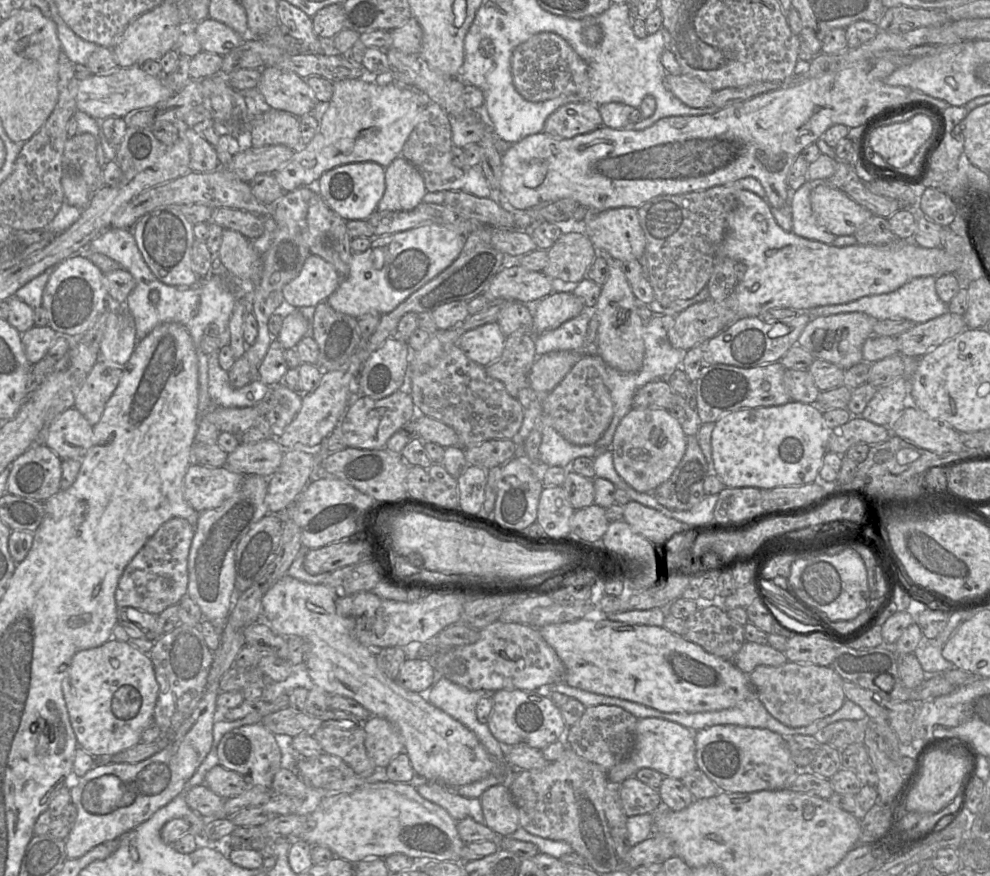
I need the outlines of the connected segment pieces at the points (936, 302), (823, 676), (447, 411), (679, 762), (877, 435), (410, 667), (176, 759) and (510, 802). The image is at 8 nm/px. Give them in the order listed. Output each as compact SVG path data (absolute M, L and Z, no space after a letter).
M935 276L917 277L892 292L863 296L854 301L842 304L814 307L805 312L807 312L810 317L862 312L871 316L874 320L907 319L915 324L925 323L945 314L948 311L948 305L945 304L937 295L935 282Z
M787 661L781 666L757 666L748 676L767 711L788 727L803 727L837 712L845 702L843 679L831 666L798 664Z
M458 344L452 345L438 363L425 372L411 372L406 382L418 414L423 414L453 428L463 449L488 440L513 439L520 430L524 408L510 396L500 381L491 378L485 367L475 363Z
M638 719L634 747L627 758L607 772L608 780L621 784L627 778L635 776L636 772L642 768L650 768L664 777L680 780L691 771L697 769L695 754L696 745L692 730L665 719Z
M851 416L847 423L830 430L828 451L845 455L857 443L877 445L887 441L891 435L887 427L872 423L862 416Z
M407 657L400 665L396 682L403 688L420 693L433 682L434 667L431 660Z
M207 678L207 687L203 694L203 697L199 701L197 707L194 709L191 716L184 721L181 727L176 731L172 739L169 741L168 745L162 749L160 752L152 755L151 757L140 761L138 763L96 763L96 765L89 770L83 777L79 779L79 782L70 789L71 802L76 806L77 816L75 822L72 824L68 837L65 839L65 851L66 857L68 859L79 858L86 854L88 851L93 849L95 846L113 840L147 821L156 811L158 811L163 806L167 805L172 799L174 799L184 788L185 783L192 777L192 775L196 772L197 768L204 761L206 756L208 755L213 740L213 725L214 725L214 714L217 708L217 697L219 695L220 683L209 683Z
M497 784L480 796L486 825L498 837L508 837L519 827L518 810L507 784Z

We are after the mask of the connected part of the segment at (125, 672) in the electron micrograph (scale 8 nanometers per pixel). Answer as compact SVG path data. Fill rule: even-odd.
M111 638L98 647L77 652L62 681L62 694L78 747L98 760L110 758L140 743L142 732L153 721L158 692L159 685L149 654L126 642ZM111 658L119 660L119 668L115 669L111 666Z

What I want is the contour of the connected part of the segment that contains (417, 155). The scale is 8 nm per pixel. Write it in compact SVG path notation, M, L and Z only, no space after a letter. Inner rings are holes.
M429 102L405 142L401 156L421 173L427 192L458 191L463 188L465 170L452 163L452 119L439 105Z

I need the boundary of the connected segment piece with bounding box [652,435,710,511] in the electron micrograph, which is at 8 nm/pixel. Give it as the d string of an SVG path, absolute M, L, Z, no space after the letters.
M697 435L687 436L687 446L671 477L658 486L652 495L656 501L673 511L687 511L706 496L704 481L709 466L698 443Z

